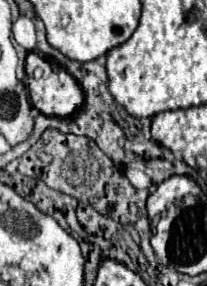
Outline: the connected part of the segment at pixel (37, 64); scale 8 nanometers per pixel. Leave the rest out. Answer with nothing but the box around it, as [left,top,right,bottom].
[26,52,84,118]

